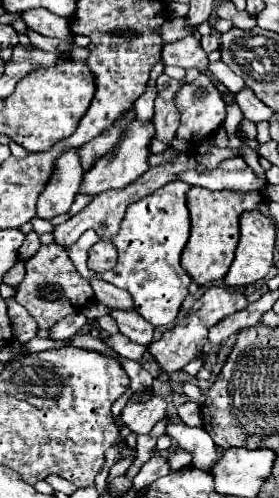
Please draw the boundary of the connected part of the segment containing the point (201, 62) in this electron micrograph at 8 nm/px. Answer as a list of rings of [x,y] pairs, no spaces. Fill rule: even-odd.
[[[188,35],[184,39],[178,39],[178,41],[172,41],[172,43],[164,43],[162,45],[162,63],[164,65],[180,65],[184,69],[198,67],[202,73],[206,73],[214,81],[214,85],[220,91],[226,91],[226,87],[222,83],[218,83],[210,75],[210,71],[208,71],[208,55],[202,51],[200,41],[194,39],[192,35]]]

